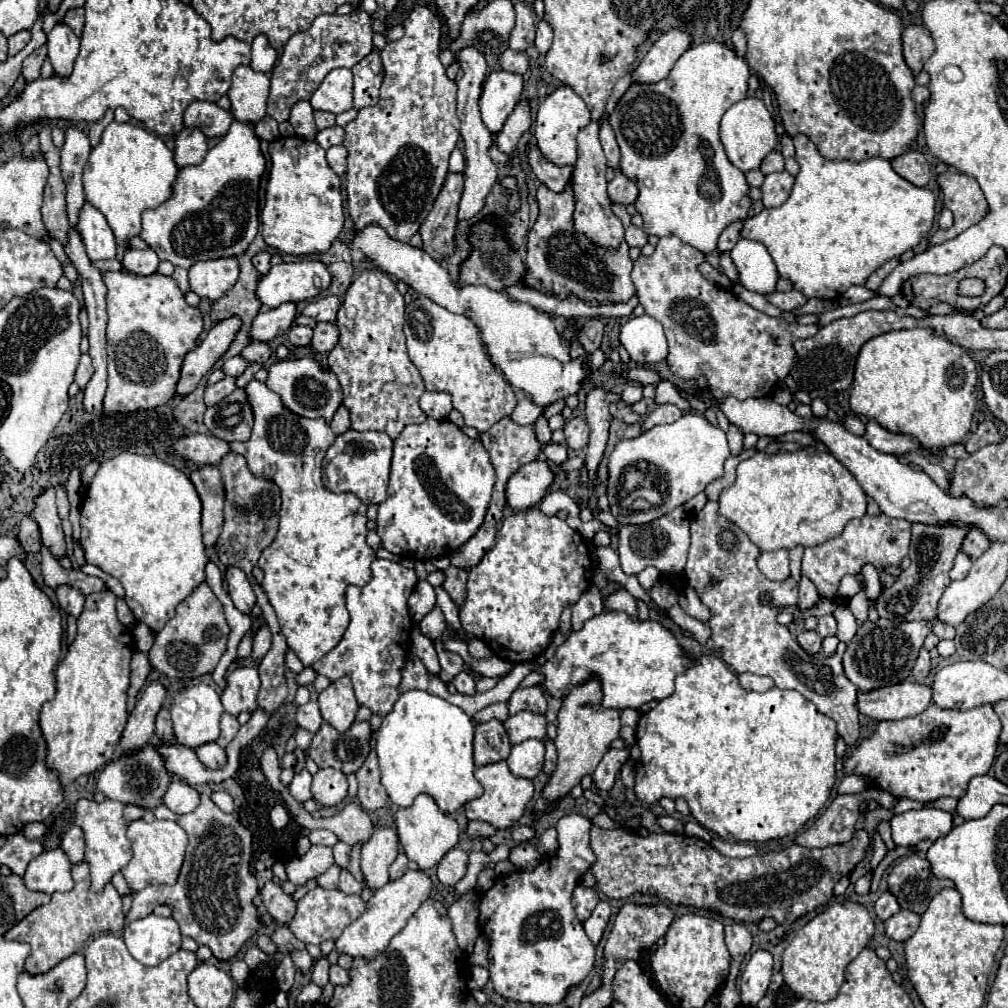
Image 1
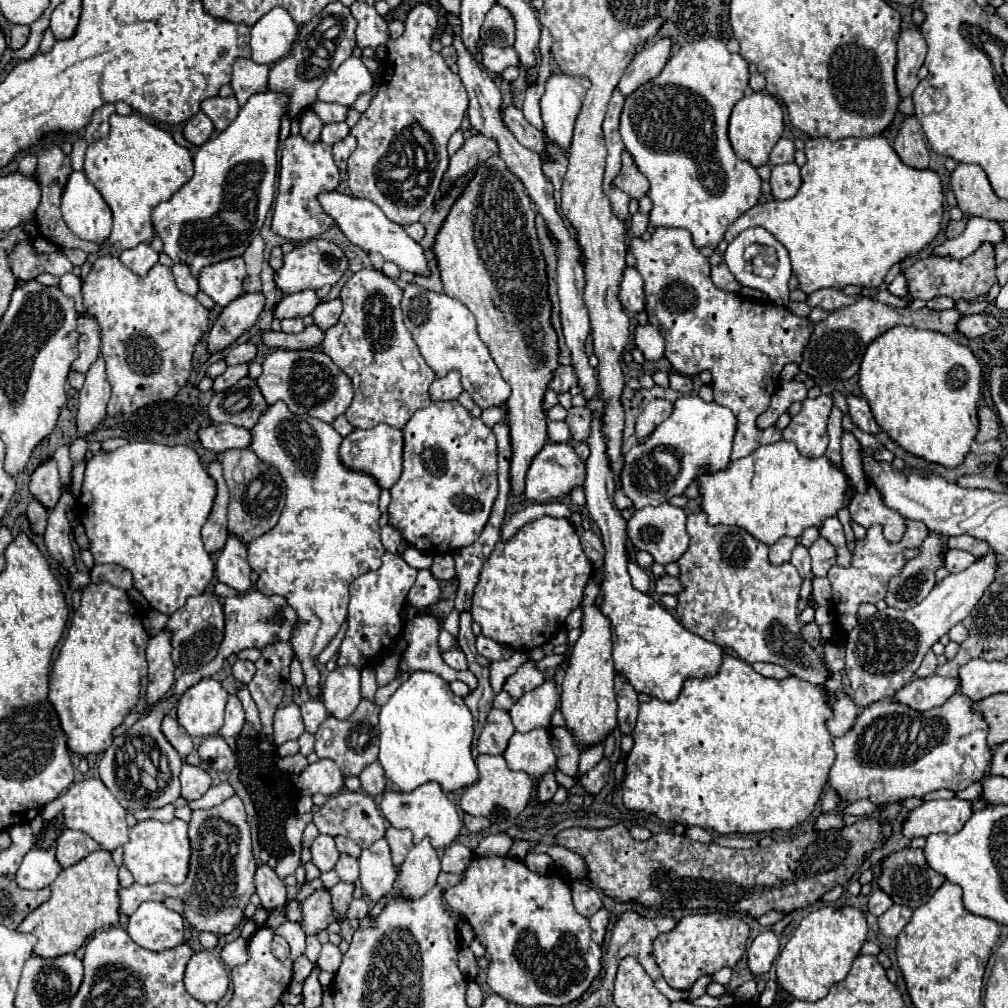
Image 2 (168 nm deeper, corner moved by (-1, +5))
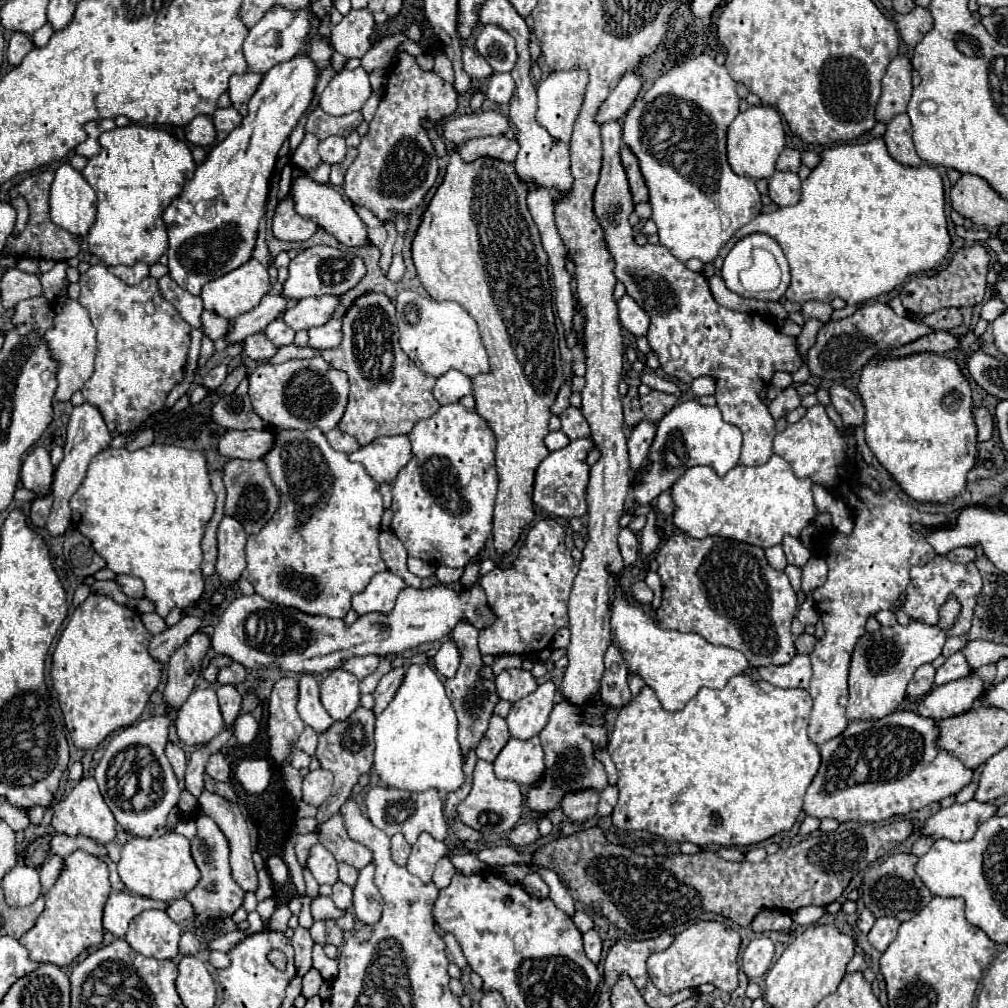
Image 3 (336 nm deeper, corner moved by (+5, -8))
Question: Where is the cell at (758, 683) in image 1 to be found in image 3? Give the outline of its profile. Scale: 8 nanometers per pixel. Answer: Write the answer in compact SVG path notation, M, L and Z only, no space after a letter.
M796 654L790 664L758 668L758 674L762 680L778 688L808 688L812 678L810 658L806 654Z

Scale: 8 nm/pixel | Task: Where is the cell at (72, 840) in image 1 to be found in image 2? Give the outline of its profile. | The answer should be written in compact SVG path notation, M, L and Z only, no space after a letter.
M66 829L66 831L62 831L62 835L56 841L56 861L62 867L70 867L70 865L82 861L88 853L96 851L98 847L100 845L86 833Z

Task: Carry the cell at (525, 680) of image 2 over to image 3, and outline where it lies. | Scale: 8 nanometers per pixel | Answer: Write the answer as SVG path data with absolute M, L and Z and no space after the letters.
M522 668L518 670L504 670L496 676L496 694L500 700L510 704L522 700L524 696L532 694L538 688L534 676Z

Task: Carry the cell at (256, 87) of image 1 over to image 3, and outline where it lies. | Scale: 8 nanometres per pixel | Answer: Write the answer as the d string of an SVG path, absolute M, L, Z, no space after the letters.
M246 72L246 74L240 74L240 76L232 76L230 78L230 88L228 88L228 94L230 94L230 100L232 100L232 106L244 116L248 112L248 100L252 98L252 94L258 90L262 82L262 76L260 74L252 74L252 72Z

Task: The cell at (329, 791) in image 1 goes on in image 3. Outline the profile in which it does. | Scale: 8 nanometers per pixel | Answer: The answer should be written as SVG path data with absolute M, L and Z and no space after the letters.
M314 770L302 782L302 800L312 806L320 806L326 802L332 790L332 774L328 770Z

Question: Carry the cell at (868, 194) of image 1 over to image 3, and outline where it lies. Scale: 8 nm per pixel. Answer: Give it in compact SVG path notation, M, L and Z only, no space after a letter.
M882 138L870 140L866 144L840 144L826 148L820 154L818 166L812 168L810 176L802 182L800 202L778 208L772 214L756 216L722 246L720 256L724 258L740 238L752 232L768 234L780 244L792 274L786 298L800 304L808 300L832 302L834 298L842 298L846 304L868 302L894 290L908 276L936 268L950 248L944 216L944 186L940 174L928 164L918 168L898 164L890 158Z

